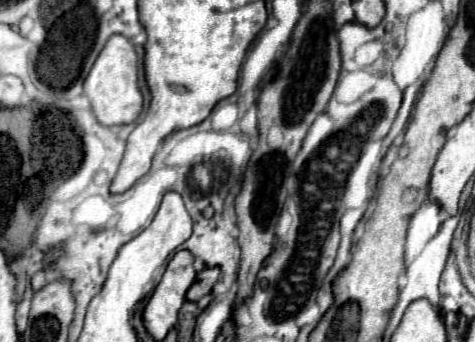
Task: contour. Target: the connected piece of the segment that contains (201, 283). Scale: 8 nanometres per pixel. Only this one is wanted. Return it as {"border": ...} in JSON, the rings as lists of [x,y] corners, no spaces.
{"border":[[[204,268],[202,272],[198,272],[196,276],[196,282],[190,286],[188,294],[186,294],[186,300],[192,300],[196,302],[198,298],[202,298],[204,294],[210,294],[212,292],[212,286],[216,284],[220,276],[220,268]]]}

